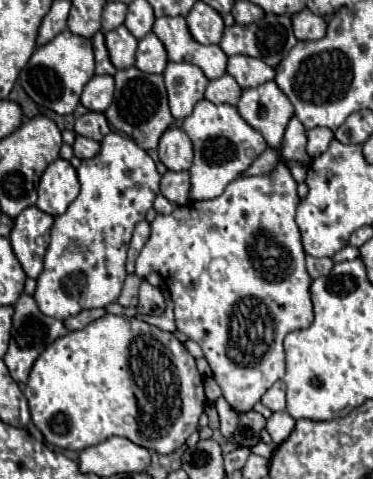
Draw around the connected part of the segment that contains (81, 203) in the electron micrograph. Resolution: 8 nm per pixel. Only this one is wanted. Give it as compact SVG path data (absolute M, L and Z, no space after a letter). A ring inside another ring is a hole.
M109 132L101 140L101 152L95 158L83 160L81 166L77 168L77 176L81 182L81 192L75 198L75 202L67 208L67 212L55 218L51 230L51 242L43 260L43 272L37 278L37 290L35 290L35 300L39 304L39 310L59 320L71 318L87 308L103 308L119 298L121 286L127 276L125 258L127 258L127 248L131 242L133 228L137 222L145 218L147 210L153 206L153 200L159 194L159 180L161 180L153 158L143 148L139 148L133 138L123 136L119 132ZM75 240L87 244L89 252L63 254L63 246Z

